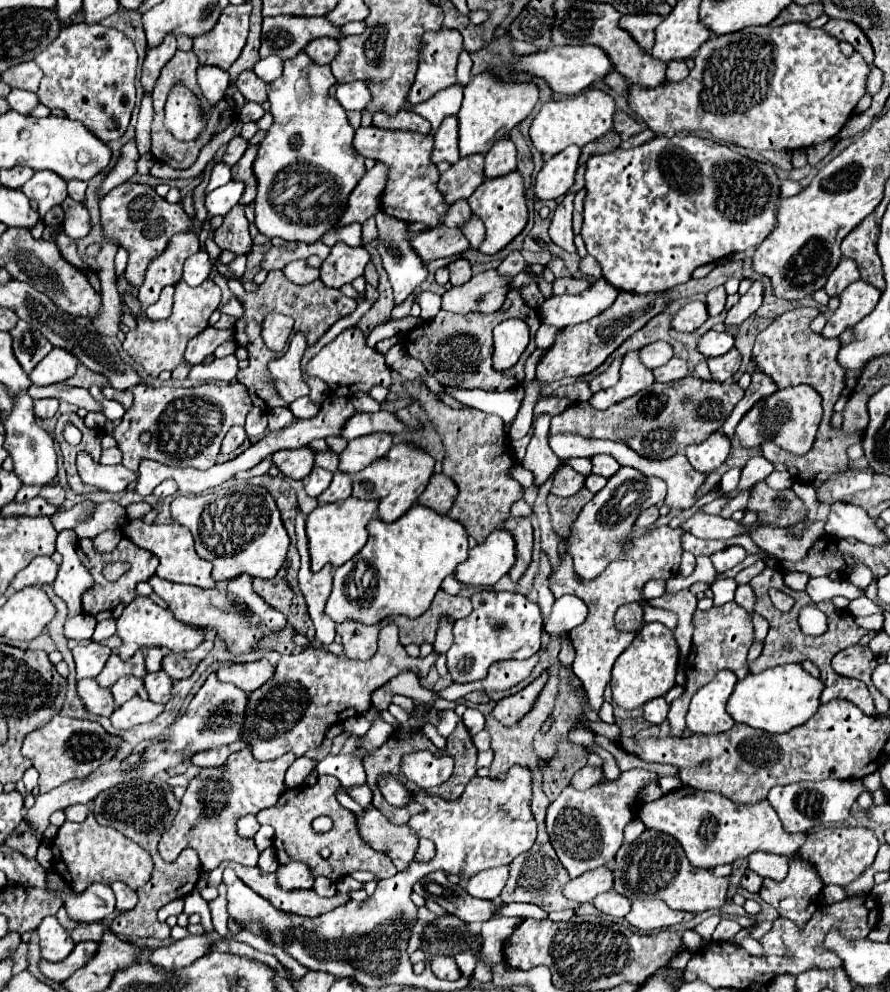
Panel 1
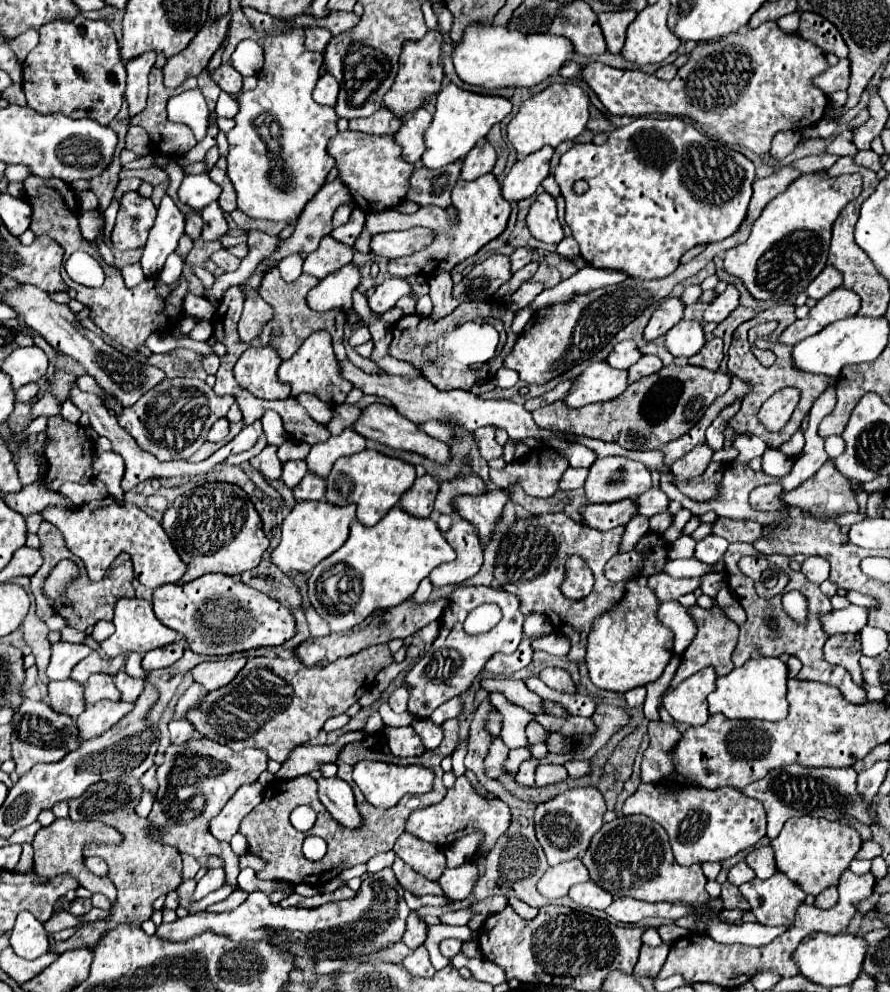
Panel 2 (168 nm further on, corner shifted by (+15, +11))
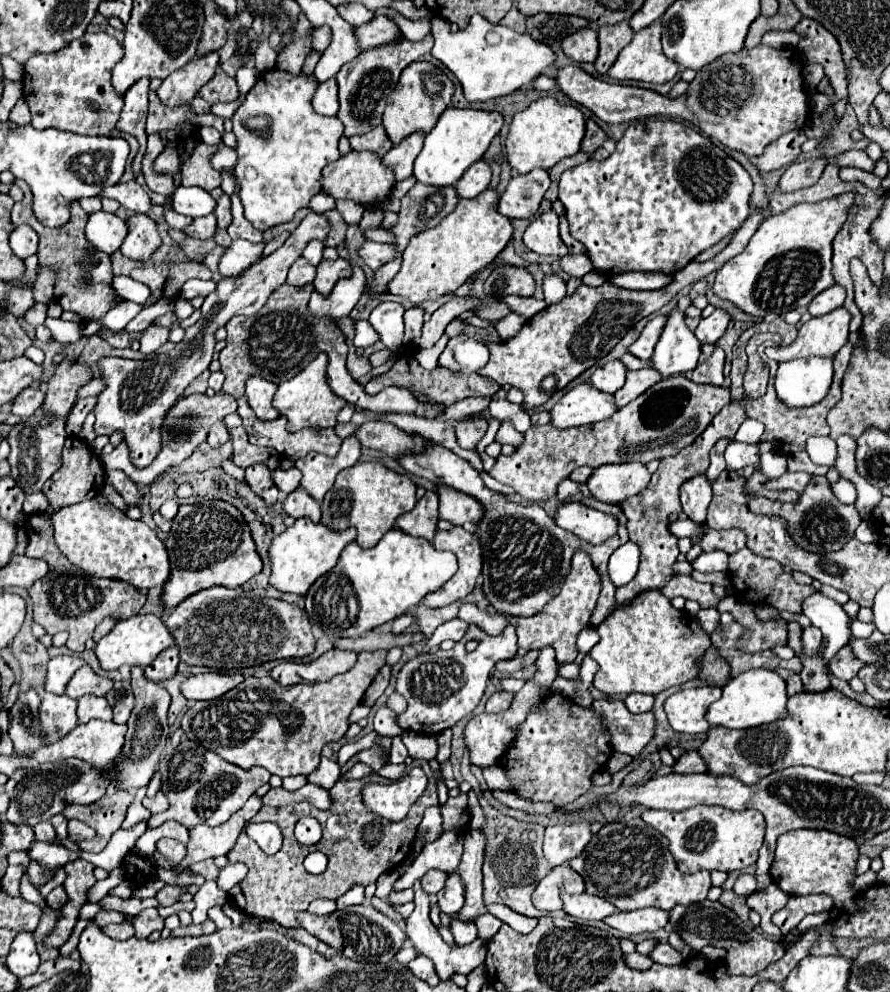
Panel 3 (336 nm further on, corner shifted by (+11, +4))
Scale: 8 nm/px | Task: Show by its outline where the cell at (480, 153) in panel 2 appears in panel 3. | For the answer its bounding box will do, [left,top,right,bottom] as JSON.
[454,160,492,198]

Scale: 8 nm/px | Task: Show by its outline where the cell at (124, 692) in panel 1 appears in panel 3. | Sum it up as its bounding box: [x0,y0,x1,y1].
[78,696,112,724]

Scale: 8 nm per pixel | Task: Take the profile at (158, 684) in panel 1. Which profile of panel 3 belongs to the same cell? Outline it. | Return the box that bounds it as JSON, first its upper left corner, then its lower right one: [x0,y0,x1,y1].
[106,680,134,724]

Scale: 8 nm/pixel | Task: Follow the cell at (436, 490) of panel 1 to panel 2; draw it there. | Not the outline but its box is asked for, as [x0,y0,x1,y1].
[400,475,438,517]

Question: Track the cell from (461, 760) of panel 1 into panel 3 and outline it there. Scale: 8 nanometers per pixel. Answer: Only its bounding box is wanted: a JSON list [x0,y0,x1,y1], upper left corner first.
[228,764,438,928]

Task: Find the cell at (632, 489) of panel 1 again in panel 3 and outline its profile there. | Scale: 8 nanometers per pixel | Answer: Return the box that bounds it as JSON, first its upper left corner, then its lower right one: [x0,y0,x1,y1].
[586,462,650,504]

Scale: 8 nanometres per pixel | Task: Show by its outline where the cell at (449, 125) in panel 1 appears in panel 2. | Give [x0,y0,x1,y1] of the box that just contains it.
[394,107,432,163]

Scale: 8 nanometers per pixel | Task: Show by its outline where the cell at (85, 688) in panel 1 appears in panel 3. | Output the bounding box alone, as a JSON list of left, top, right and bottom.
[40,694,78,746]

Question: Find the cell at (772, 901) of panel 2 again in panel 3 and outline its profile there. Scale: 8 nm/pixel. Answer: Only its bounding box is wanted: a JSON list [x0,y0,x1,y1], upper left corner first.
[748,882,788,938]

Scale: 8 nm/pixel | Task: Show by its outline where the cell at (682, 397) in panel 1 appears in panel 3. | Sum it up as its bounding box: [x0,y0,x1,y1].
[490,376,730,502]

